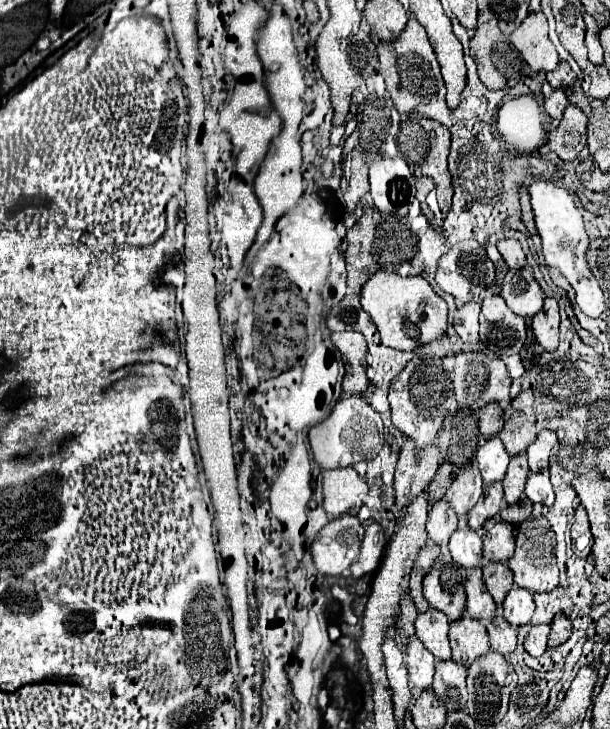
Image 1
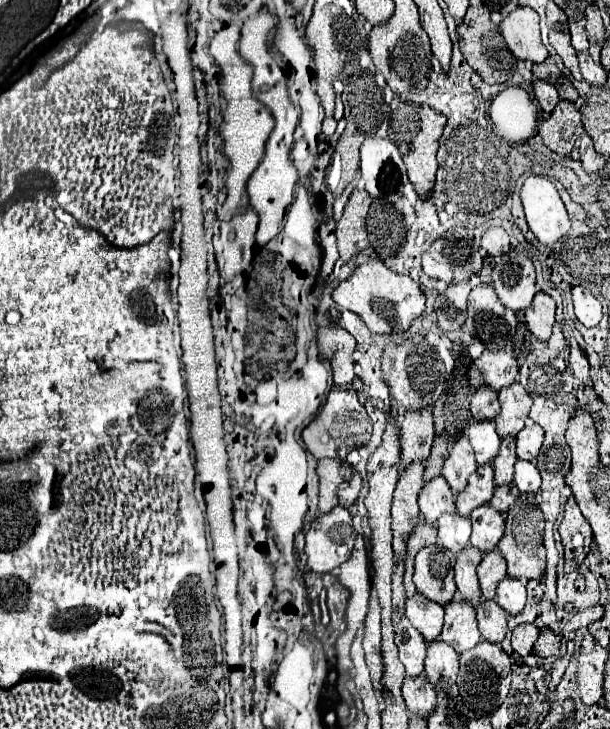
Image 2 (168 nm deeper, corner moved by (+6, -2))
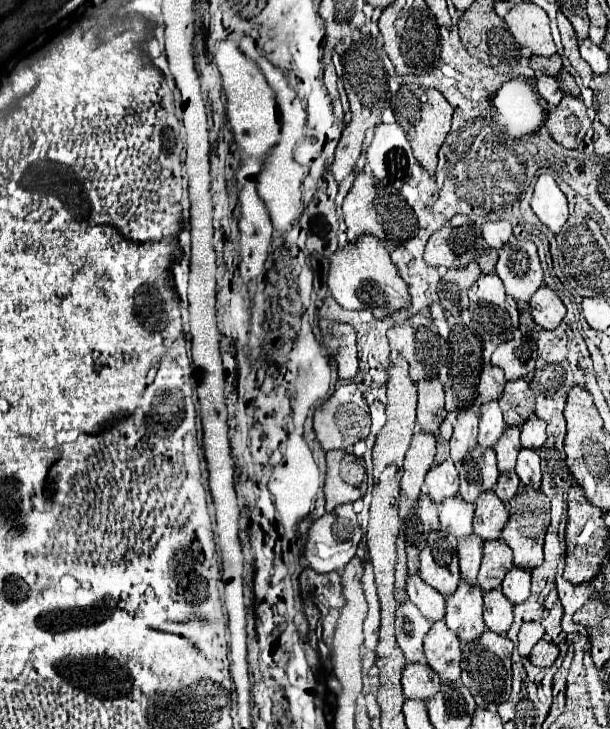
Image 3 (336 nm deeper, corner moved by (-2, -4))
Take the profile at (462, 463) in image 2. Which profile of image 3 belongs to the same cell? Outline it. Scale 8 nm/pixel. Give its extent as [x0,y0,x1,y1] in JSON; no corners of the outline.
[451,406,477,464]

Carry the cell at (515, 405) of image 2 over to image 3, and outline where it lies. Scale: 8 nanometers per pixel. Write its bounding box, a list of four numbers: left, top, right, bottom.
[499,378,535,426]

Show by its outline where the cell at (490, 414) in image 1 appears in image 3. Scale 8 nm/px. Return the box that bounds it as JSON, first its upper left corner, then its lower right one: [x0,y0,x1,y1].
[477,364,505,402]

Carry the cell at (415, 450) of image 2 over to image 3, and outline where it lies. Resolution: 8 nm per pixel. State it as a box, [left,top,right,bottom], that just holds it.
[417,378,447,434]

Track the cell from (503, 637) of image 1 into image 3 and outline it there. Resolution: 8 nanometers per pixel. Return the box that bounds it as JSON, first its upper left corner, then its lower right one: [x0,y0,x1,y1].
[483,590,513,634]

